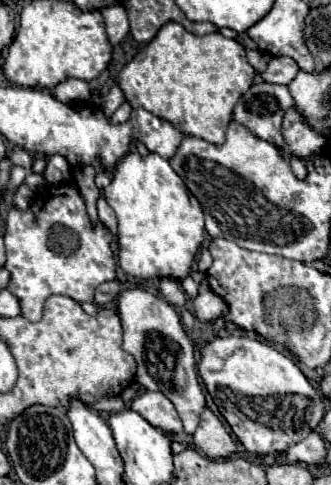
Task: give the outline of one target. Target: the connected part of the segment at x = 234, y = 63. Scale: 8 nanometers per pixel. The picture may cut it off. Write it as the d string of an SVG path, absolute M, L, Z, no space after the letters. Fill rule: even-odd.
M168 22L154 40L124 66L118 82L132 108L142 106L184 134L222 144L234 104L252 86L254 78L256 70L248 62L242 42L226 38L220 32L194 36L178 22Z

